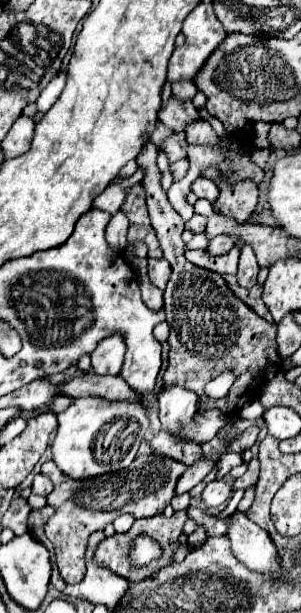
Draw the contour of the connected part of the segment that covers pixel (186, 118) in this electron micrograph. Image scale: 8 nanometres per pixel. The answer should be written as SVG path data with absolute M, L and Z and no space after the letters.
M171 97L169 103L159 109L159 121L175 133L185 133L185 125L189 125L189 121L199 119L199 111L189 101L177 101Z

